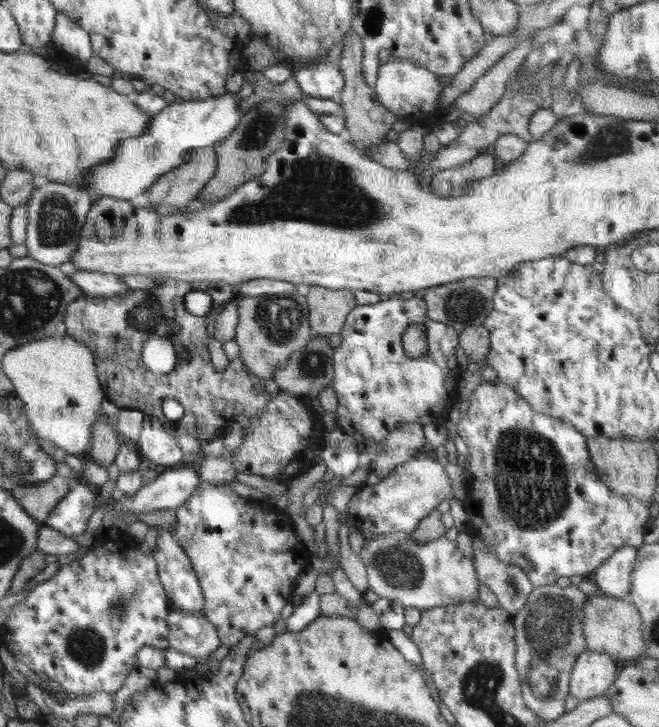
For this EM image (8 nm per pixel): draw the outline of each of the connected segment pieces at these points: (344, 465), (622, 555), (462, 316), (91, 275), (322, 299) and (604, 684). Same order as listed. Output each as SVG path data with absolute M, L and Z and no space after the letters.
M339 428L324 433L324 450L321 459L327 470L335 476L349 476L360 466L361 454L355 440Z
M623 546L611 554L610 558L595 570L595 586L600 588L604 595L626 598L636 555L637 547L631 546Z
M490 277L460 279L453 283L427 288L423 295L424 302L427 304L427 315L432 320L437 320L458 330L482 325L493 307L493 296L496 289L497 279Z
M77 270L69 277L90 297L111 297L130 289L121 277L115 274Z
M311 286L306 296L312 337L339 333L348 313L357 305L351 289Z
M590 651L578 655L569 680L569 692L579 700L607 694L620 665L607 654Z

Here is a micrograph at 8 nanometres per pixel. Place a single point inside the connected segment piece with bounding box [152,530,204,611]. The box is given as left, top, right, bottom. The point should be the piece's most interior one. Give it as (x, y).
(177, 576)

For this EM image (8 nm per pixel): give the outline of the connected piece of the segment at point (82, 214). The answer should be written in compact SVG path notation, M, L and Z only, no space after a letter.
M50 181L45 186L36 187L27 201L29 224L25 240L28 257L50 266L62 266L73 262L73 252L81 244L83 225L88 218L93 202L89 193L78 187Z

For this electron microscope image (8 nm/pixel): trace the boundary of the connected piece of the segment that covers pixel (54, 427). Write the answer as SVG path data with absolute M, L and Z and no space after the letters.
M68 333L60 338L48 337L9 351L2 360L2 366L6 376L14 385L15 395L24 405L30 426L34 428L34 432L38 433L38 436L53 442L58 448L70 455L82 453L88 448L92 439L93 426L96 423L96 413L101 410L101 404L105 400L105 392L98 380L99 372L97 371L95 354L86 344Z

